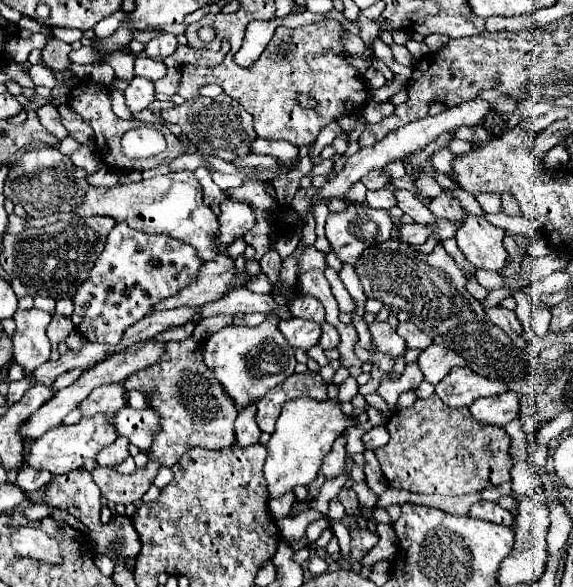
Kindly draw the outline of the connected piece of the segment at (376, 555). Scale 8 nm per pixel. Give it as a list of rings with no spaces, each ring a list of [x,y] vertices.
[[[378,523],[376,525],[376,531],[378,531],[378,545],[366,553],[366,557],[362,559],[362,565],[364,567],[372,567],[376,565],[378,561],[392,561],[394,555],[398,553],[398,539],[394,537],[394,529],[392,525],[386,525],[386,523]]]

